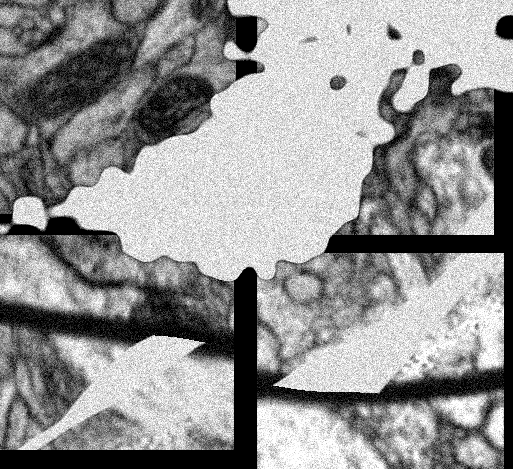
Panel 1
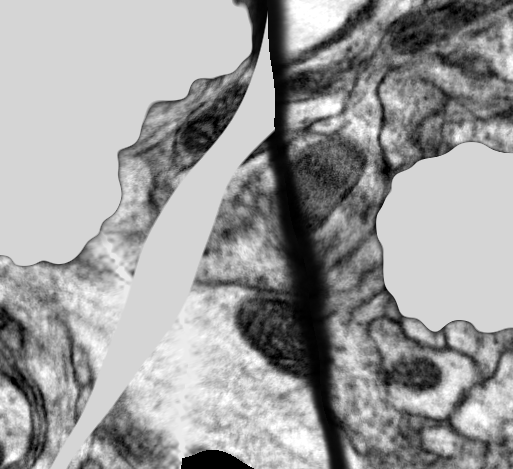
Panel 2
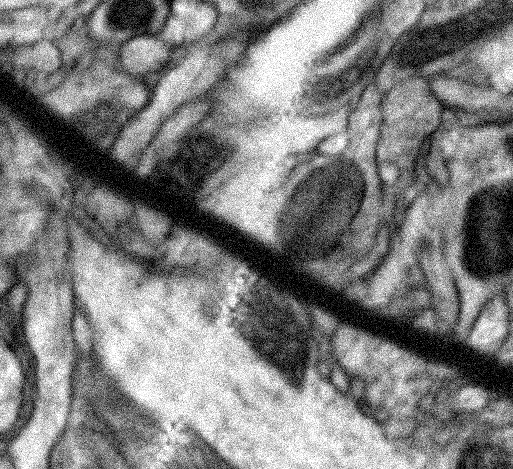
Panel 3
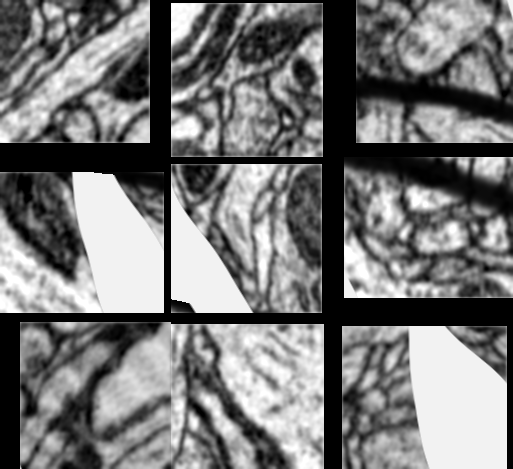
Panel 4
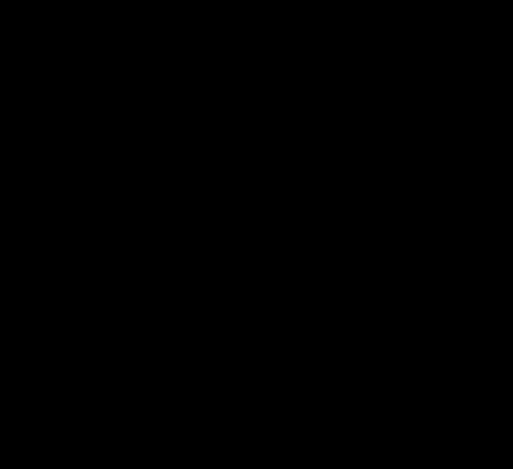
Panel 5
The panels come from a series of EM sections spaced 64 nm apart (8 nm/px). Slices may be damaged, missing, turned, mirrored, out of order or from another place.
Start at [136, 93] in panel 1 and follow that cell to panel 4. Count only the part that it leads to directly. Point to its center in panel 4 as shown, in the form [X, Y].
[455, 20]

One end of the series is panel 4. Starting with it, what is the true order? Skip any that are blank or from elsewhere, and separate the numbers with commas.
4, 3, 2, 1

